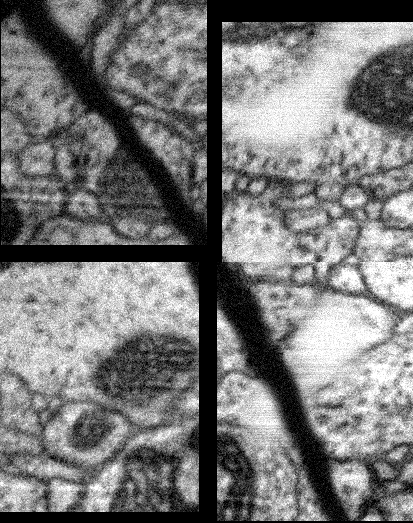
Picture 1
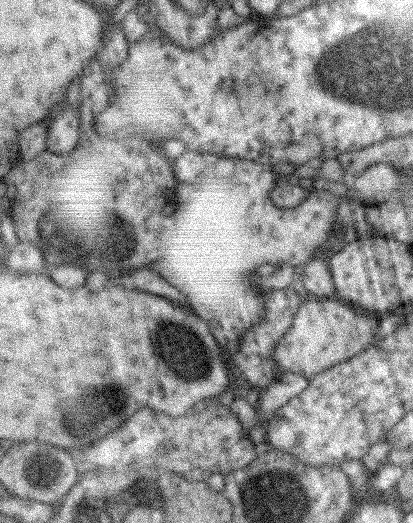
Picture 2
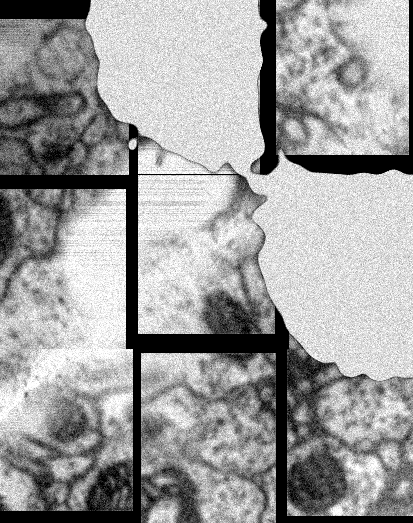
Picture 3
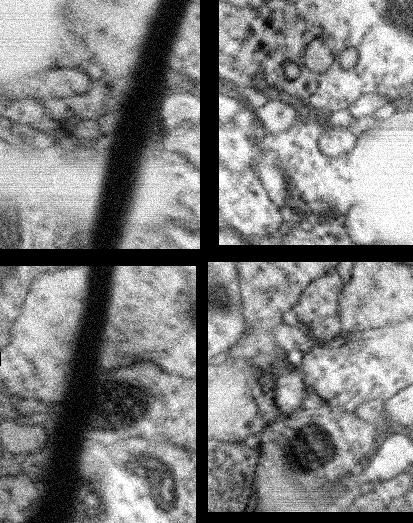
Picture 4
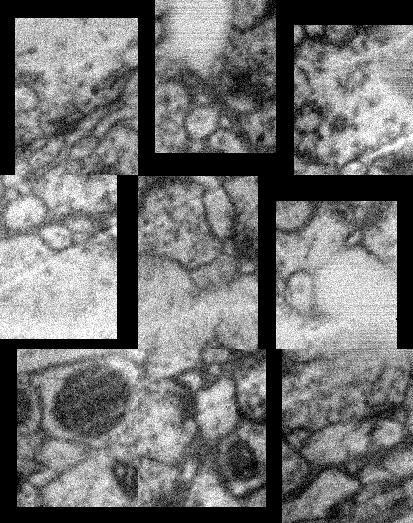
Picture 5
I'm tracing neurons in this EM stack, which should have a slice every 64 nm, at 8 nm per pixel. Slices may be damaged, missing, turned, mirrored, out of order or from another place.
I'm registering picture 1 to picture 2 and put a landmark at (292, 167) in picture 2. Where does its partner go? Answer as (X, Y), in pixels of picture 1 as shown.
(320, 188)

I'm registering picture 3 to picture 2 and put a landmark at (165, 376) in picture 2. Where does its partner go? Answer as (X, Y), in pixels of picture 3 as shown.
(208, 360)

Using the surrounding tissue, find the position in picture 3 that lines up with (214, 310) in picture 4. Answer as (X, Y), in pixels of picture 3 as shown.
(223, 328)

